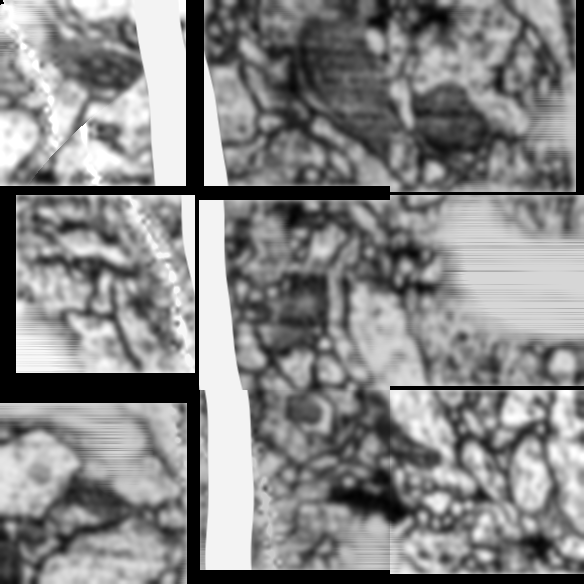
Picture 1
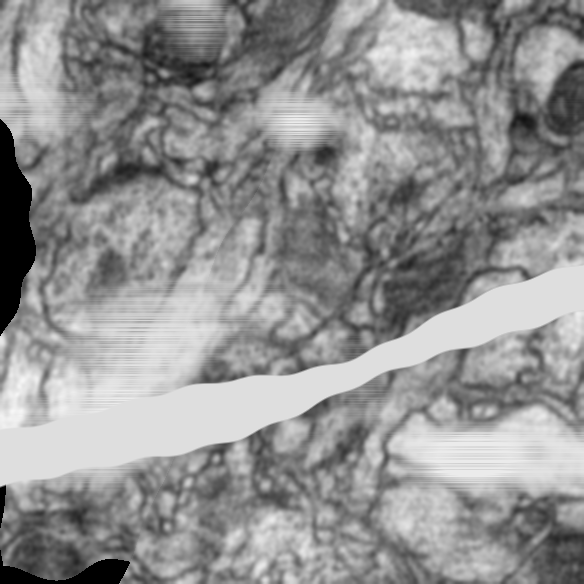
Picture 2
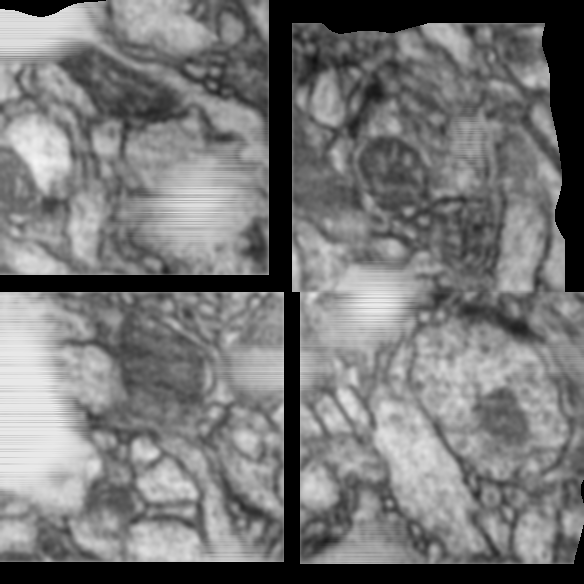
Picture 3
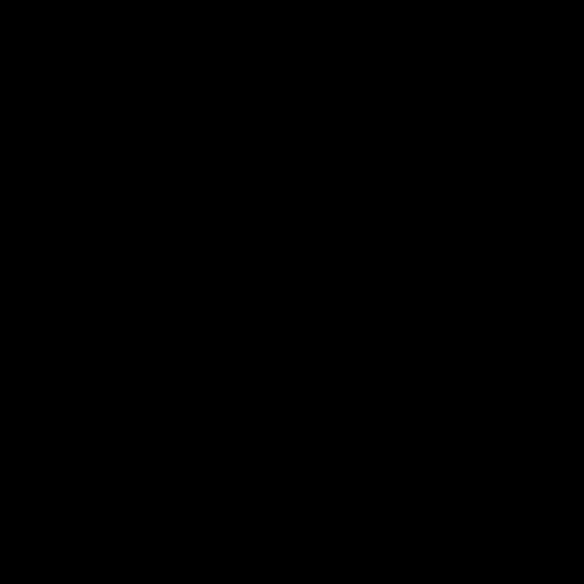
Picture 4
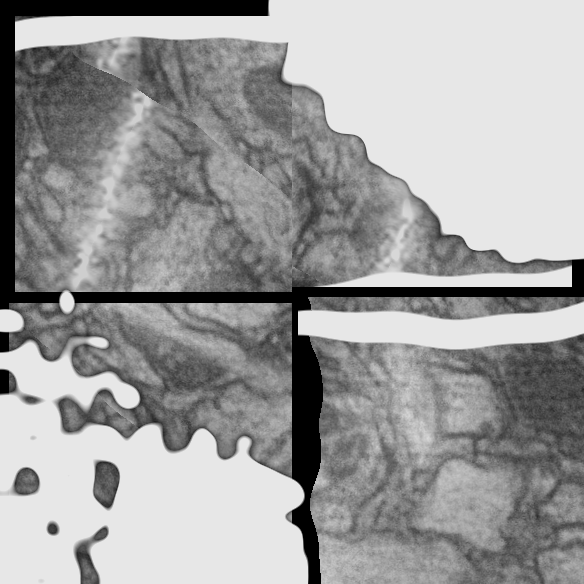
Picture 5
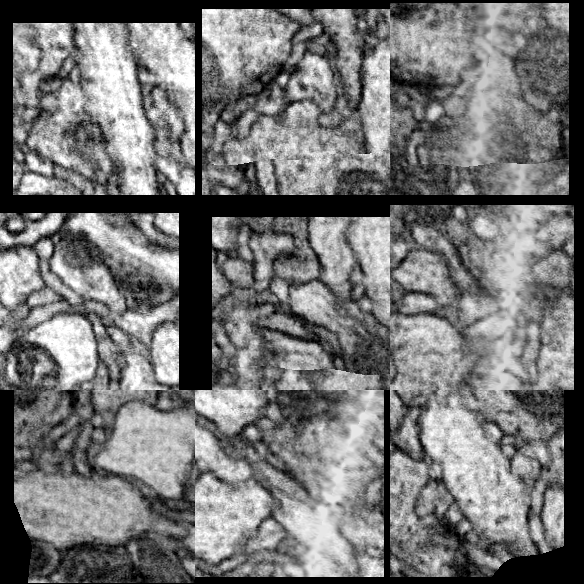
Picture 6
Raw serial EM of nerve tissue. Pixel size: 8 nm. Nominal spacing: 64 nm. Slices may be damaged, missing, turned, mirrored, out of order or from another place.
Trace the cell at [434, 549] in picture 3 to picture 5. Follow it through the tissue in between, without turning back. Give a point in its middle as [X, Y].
[249, 257]

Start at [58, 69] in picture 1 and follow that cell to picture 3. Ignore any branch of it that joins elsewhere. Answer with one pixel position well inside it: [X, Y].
[106, 136]

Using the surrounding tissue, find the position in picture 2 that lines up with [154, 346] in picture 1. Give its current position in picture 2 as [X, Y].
[434, 301]

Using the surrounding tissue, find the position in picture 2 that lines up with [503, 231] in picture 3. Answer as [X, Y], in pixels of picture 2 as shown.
[60, 62]

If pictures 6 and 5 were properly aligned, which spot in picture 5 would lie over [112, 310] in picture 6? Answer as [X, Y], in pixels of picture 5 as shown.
[151, 389]

